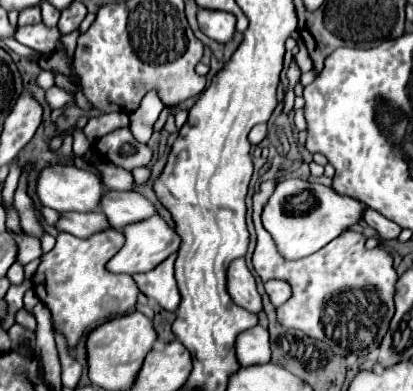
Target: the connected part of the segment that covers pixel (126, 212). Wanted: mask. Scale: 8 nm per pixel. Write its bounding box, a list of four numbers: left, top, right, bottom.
[102,191,158,229]

